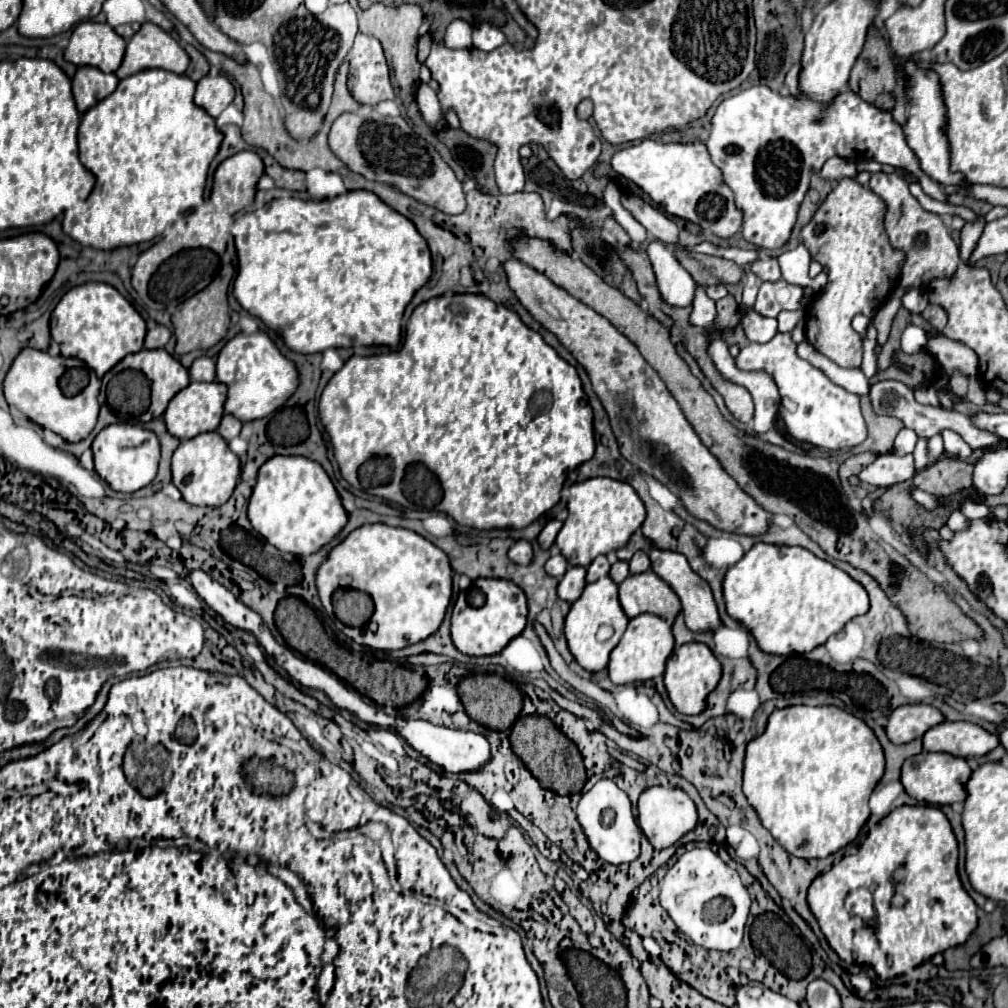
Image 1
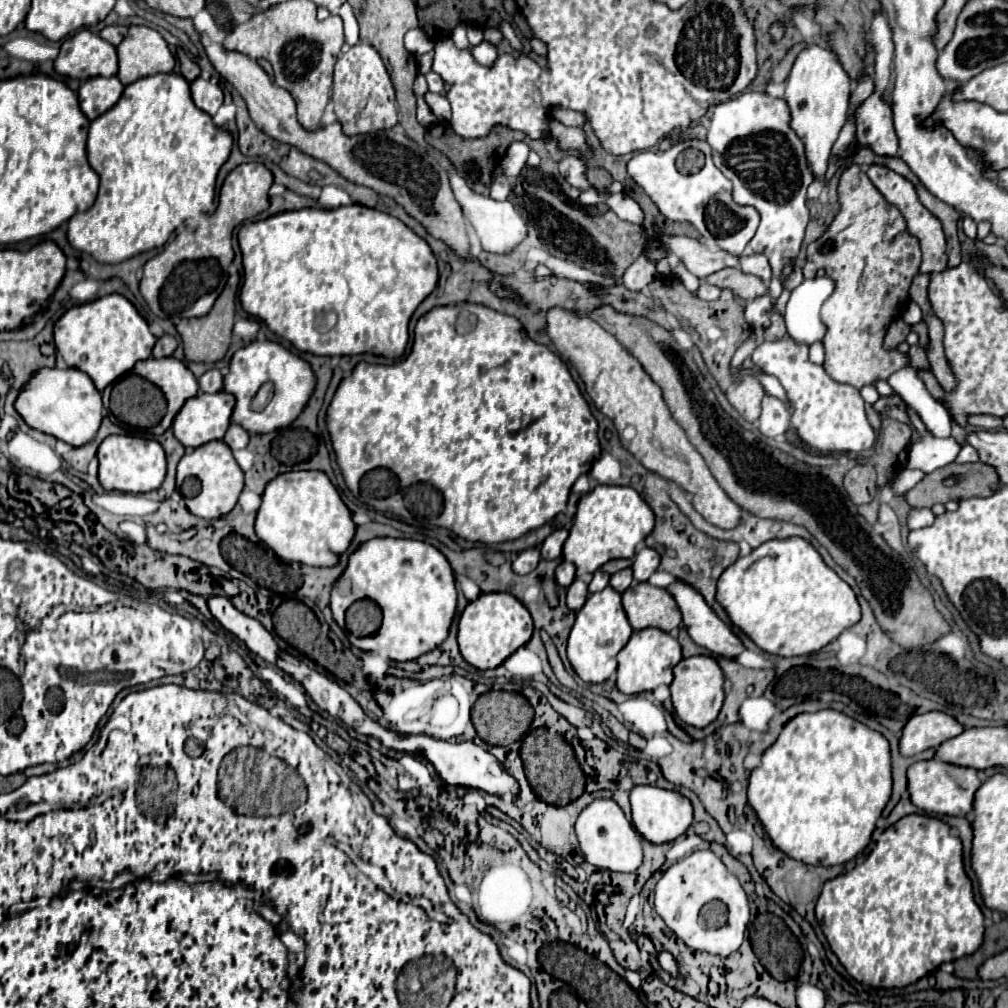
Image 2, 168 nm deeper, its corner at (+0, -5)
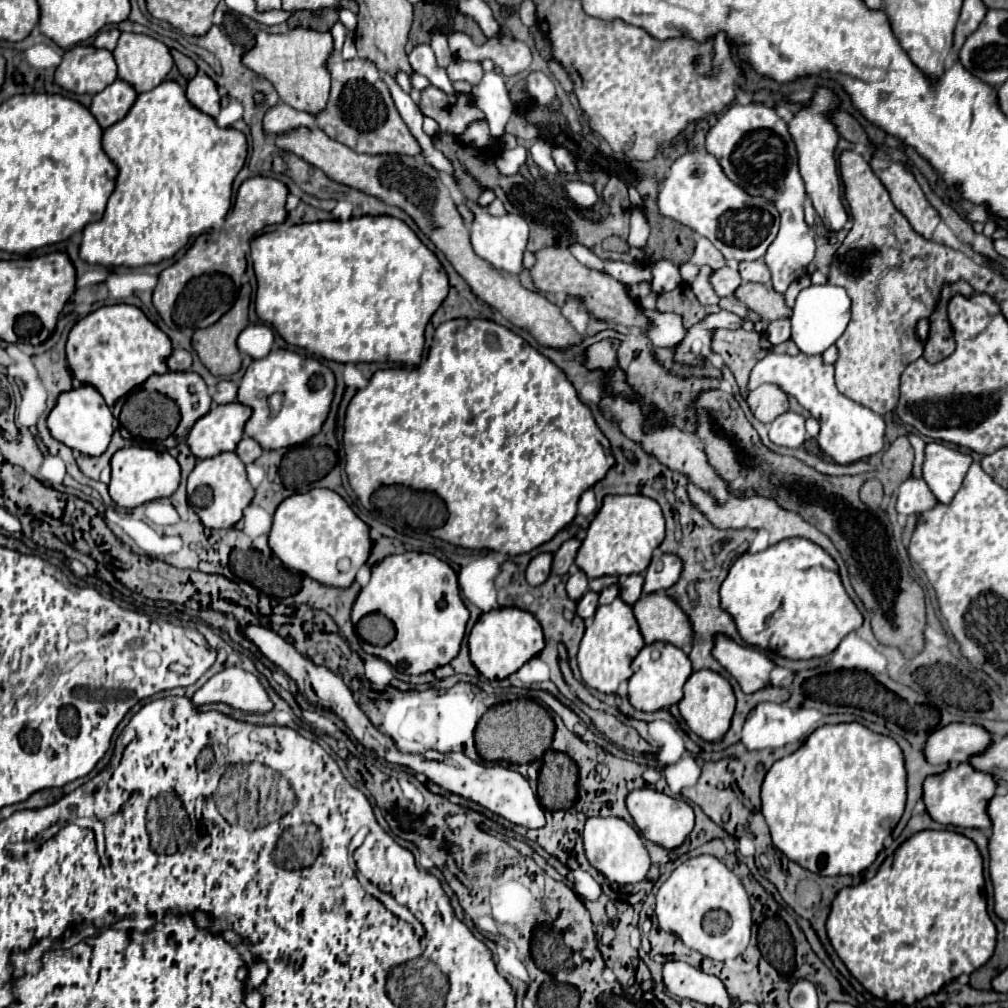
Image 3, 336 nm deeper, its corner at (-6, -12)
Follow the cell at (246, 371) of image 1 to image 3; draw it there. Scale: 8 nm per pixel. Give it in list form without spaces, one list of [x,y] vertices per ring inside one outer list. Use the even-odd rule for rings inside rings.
[[[272,350],[267,357],[255,359],[247,367],[239,385],[237,401],[253,409],[251,419],[245,425],[245,435],[255,439],[263,449],[283,449],[305,443],[307,439],[311,439],[311,435],[317,435],[321,431],[331,409],[333,393],[335,393],[335,375],[327,365],[315,361],[313,357],[299,355],[295,351]],[[315,369],[317,369],[317,389],[315,389]],[[273,393],[283,395],[283,407],[277,415],[271,415],[267,403],[269,395]]]

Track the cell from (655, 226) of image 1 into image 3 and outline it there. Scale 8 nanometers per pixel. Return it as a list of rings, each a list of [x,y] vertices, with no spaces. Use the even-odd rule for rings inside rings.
[[[721,267],[713,273],[711,283],[715,289],[721,289],[721,297],[733,297],[737,287],[741,285],[741,277],[739,277],[739,271],[729,269],[729,267]]]

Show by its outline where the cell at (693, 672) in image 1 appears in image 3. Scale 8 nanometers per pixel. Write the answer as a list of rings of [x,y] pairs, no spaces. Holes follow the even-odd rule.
[[[703,669],[703,671],[695,671],[687,679],[683,693],[685,693],[685,697],[679,703],[679,711],[681,711],[681,717],[685,719],[687,727],[695,735],[699,735],[703,741],[709,741],[709,743],[721,741],[723,735],[727,733],[727,727],[731,725],[731,717],[735,711],[735,695],[733,695],[731,683],[725,677],[721,677],[719,673]]]

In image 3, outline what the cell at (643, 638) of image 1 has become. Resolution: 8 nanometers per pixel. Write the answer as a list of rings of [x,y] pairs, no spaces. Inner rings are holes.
[[[671,643],[645,645],[641,653],[633,659],[631,669],[633,677],[629,679],[629,701],[637,711],[649,711],[649,713],[679,703],[683,699],[683,685],[693,673],[689,657],[683,653],[683,649]]]

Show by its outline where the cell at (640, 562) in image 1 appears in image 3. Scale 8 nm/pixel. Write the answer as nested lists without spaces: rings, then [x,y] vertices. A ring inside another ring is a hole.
[[[655,551],[651,565],[645,571],[645,585],[643,593],[657,593],[673,587],[679,581],[679,575],[683,571],[683,561],[677,555]]]

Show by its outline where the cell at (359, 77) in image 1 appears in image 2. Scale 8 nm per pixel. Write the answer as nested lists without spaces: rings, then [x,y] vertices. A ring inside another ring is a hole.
[[[355,44],[343,52],[335,64],[333,104],[345,134],[365,134],[381,128],[391,128],[399,122],[395,90],[379,52],[371,44]]]

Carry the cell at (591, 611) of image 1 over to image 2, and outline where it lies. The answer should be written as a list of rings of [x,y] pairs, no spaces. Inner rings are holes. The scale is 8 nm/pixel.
[[[611,586],[591,594],[585,606],[577,612],[577,620],[567,640],[567,656],[577,676],[583,682],[591,682],[591,684],[605,682],[617,670],[615,656],[627,644],[631,634],[633,634],[633,628],[621,606],[621,594],[615,592]]]

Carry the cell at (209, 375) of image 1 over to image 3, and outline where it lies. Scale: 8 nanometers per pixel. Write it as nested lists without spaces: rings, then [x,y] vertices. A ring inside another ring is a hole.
[[[221,381],[217,385],[217,393],[213,395],[213,403],[225,405],[225,403],[233,403],[235,399],[237,399],[237,385],[233,381]]]

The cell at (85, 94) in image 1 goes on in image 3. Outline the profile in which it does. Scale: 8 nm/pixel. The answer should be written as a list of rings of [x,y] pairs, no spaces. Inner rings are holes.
[[[115,79],[111,85],[107,85],[101,93],[93,97],[91,113],[97,119],[97,123],[103,129],[107,129],[129,113],[135,99],[137,99],[137,91],[127,81]]]

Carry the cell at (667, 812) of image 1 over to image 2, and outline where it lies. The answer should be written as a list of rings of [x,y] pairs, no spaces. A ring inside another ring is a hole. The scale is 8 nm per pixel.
[[[635,786],[631,790],[631,810],[633,810],[633,826],[645,840],[653,844],[667,844],[675,840],[677,836],[685,834],[693,822],[691,802],[675,790],[663,790],[657,786]]]

